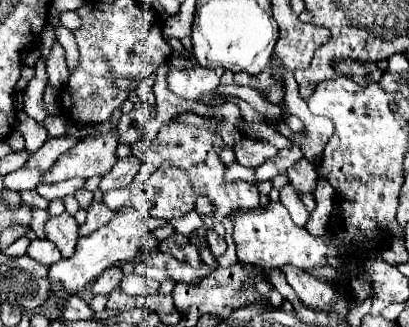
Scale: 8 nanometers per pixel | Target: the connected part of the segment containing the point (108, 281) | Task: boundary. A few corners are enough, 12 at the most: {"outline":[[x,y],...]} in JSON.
{"outline":[[110,267],[94,283],[92,293],[108,295],[122,281],[122,269]]}

